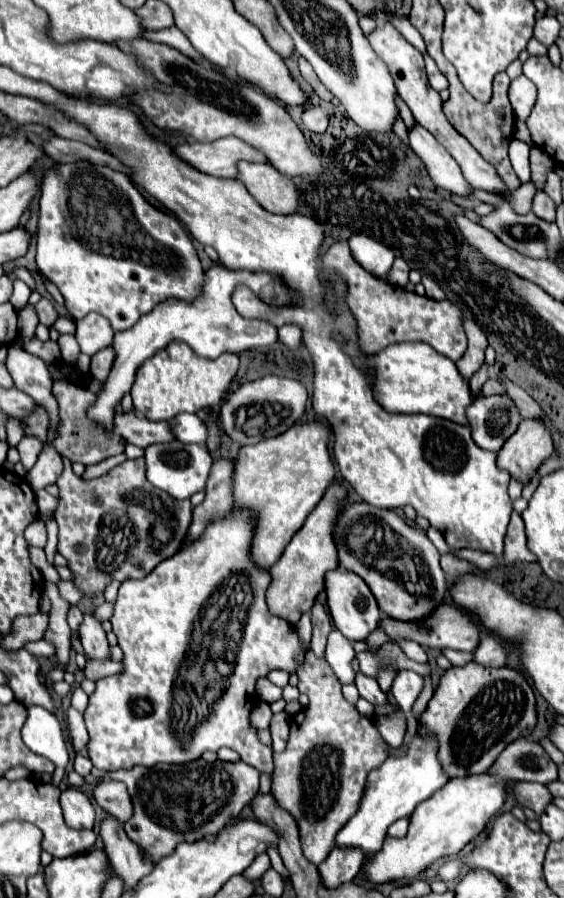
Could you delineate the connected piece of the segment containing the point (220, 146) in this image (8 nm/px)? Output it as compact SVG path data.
M237 137L217 139L213 143L183 143L175 147L175 153L191 163L195 169L219 177L237 177L237 163L241 159L267 163L267 157L261 151Z

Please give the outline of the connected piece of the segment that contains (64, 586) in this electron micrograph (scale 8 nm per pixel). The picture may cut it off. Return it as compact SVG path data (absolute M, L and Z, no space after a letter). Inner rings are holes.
M61 581L57 587L59 587L61 597L63 597L65 601L69 601L69 603L79 603L79 599L83 597L83 593L81 593L81 591L77 589L77 585L71 583L71 581Z

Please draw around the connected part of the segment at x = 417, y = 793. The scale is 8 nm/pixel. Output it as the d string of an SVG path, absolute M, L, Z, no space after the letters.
M415 735L405 757L389 757L383 767L369 773L359 809L337 833L335 845L361 849L365 857L377 853L383 847L389 825L401 817L409 817L419 803L427 801L445 783L447 775L443 775L443 769L437 761L435 741L421 739L419 735Z

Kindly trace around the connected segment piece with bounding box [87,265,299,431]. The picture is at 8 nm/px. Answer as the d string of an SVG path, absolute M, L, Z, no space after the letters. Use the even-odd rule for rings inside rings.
M213 265L211 269L205 271L205 285L201 289L201 295L193 303L185 303L179 299L167 299L167 301L159 303L159 307L155 307L151 313L143 315L143 319L139 319L139 323L135 323L135 327L115 333L115 339L113 339L115 363L111 367L107 381L103 381L95 403L87 409L87 419L101 423L107 431L111 431L115 409L121 403L123 395L131 391L131 387L135 383L135 373L141 367L141 363L151 359L151 355L165 349L173 341L187 343L195 355L205 357L205 359L217 359L221 353L243 353L247 349L269 349L277 339L277 329L265 321L243 319L235 311L235 307L231 303L231 293L237 285L251 287L263 301L267 301L271 305L299 303L299 297L293 291L289 291L273 275L231 271L231 269L225 269L223 265Z

